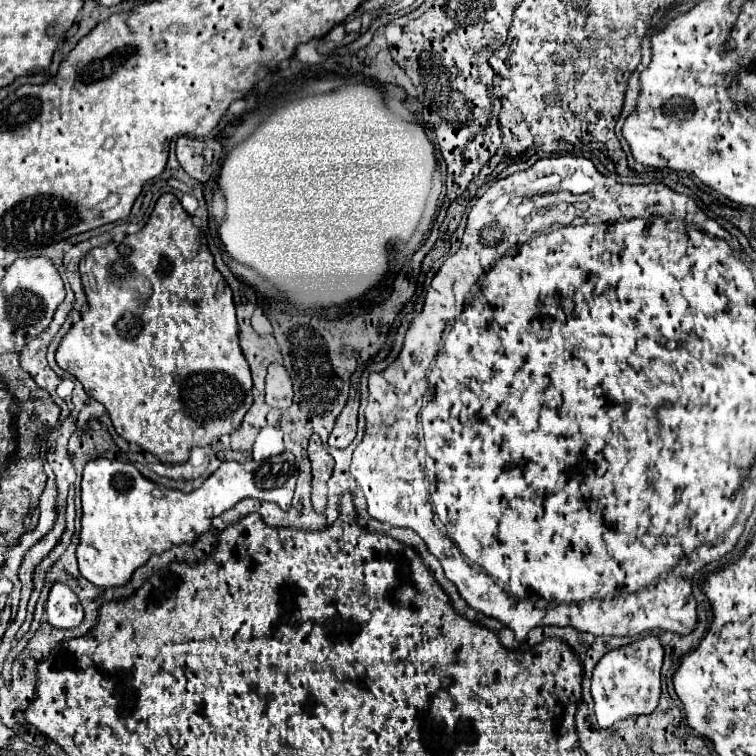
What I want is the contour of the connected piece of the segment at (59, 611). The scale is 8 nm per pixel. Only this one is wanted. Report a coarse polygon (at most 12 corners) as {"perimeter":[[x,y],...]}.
{"perimeter":[[64,583],[52,585],[44,611],[58,629],[78,627],[84,611]]}

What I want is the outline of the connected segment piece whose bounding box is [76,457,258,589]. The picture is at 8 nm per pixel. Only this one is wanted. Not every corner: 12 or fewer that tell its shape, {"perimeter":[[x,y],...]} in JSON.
{"perimeter":[[224,461],[184,493],[132,463],[82,473],[78,569],[120,587],[250,489]]}

